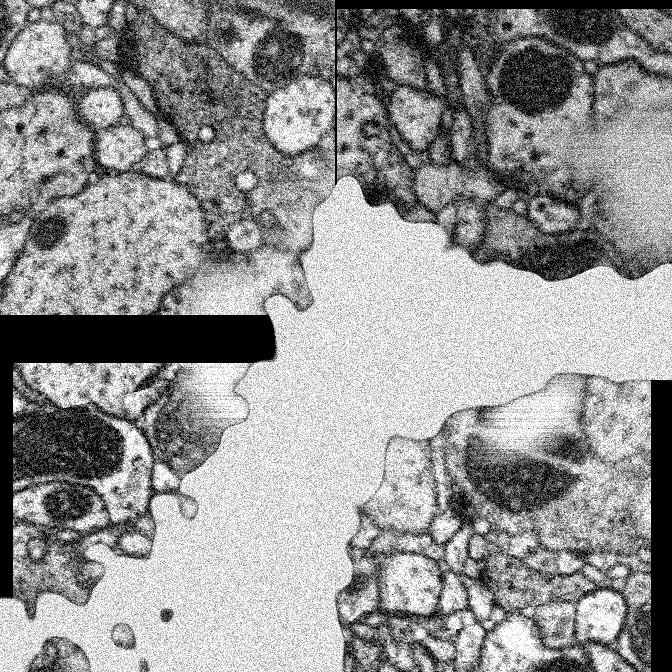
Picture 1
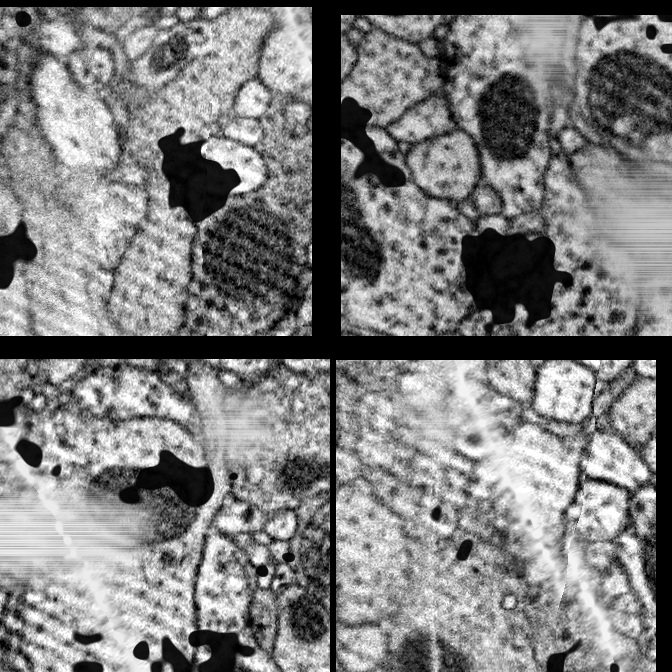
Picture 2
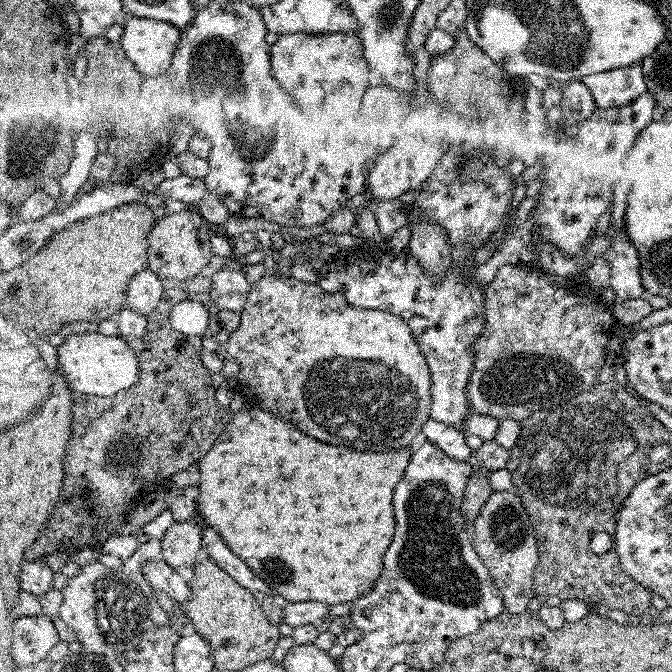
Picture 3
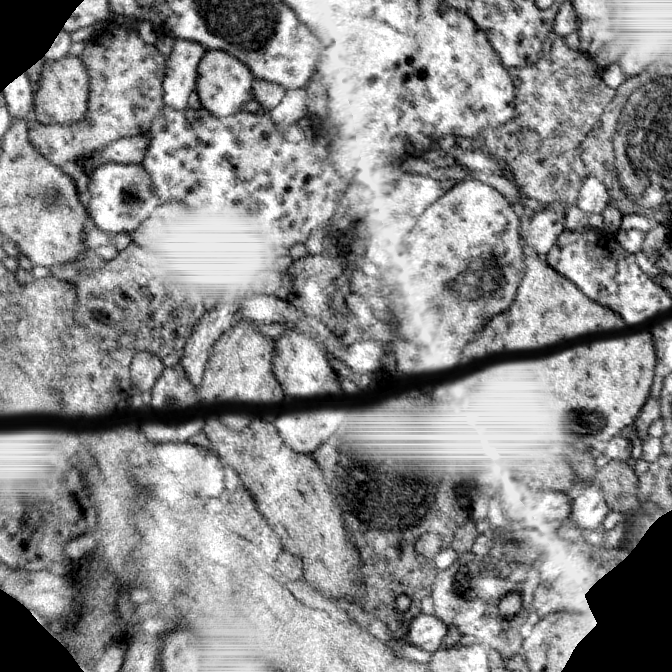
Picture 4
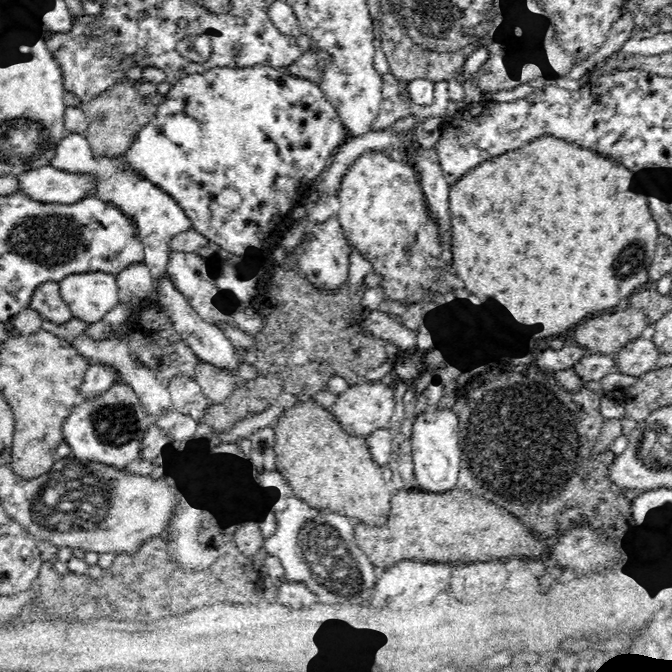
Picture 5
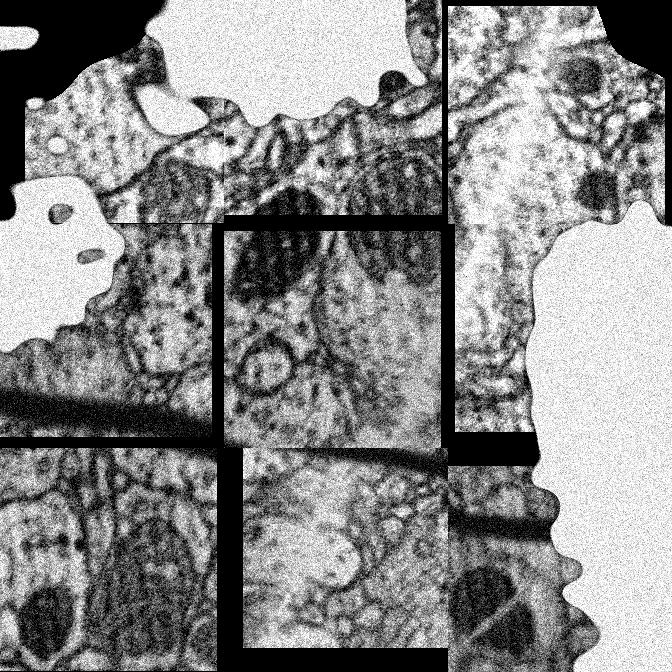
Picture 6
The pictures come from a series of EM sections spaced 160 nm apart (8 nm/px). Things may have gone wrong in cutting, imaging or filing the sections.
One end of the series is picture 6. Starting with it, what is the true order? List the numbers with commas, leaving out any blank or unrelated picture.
6, 1, 3, 2, 4, 5

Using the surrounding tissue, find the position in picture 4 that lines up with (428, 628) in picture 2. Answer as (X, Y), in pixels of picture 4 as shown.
(29, 396)

